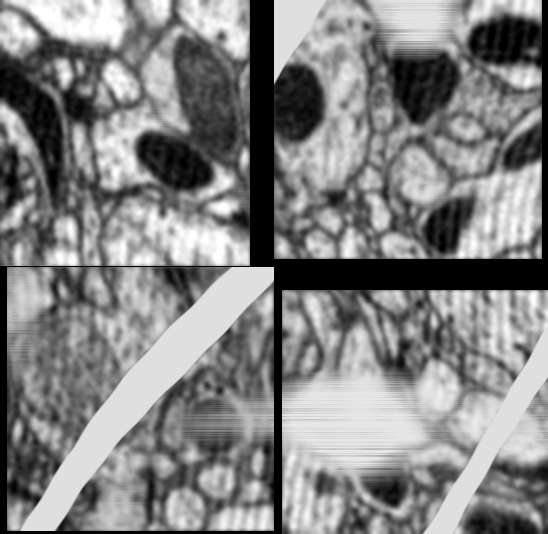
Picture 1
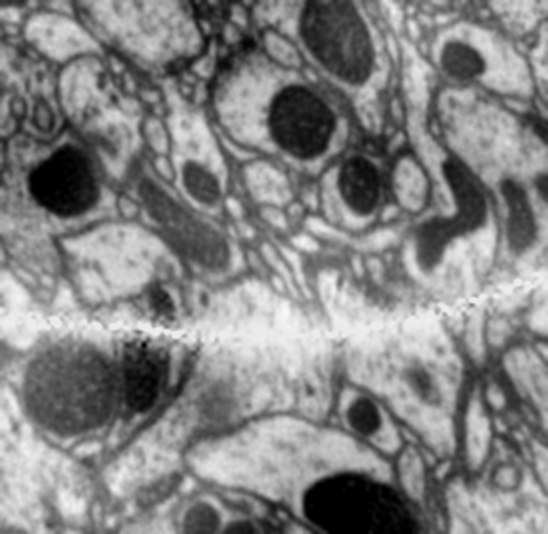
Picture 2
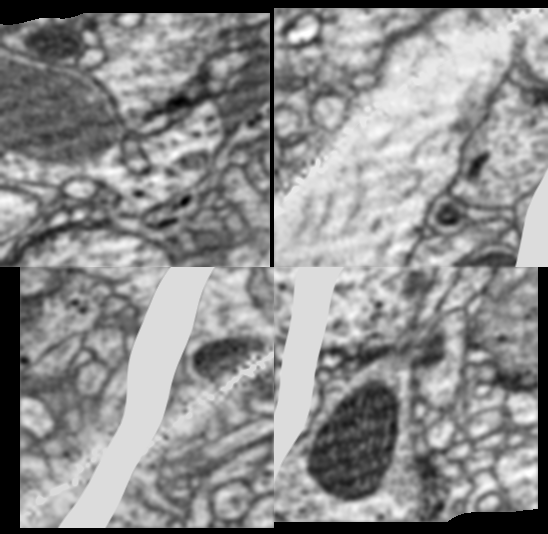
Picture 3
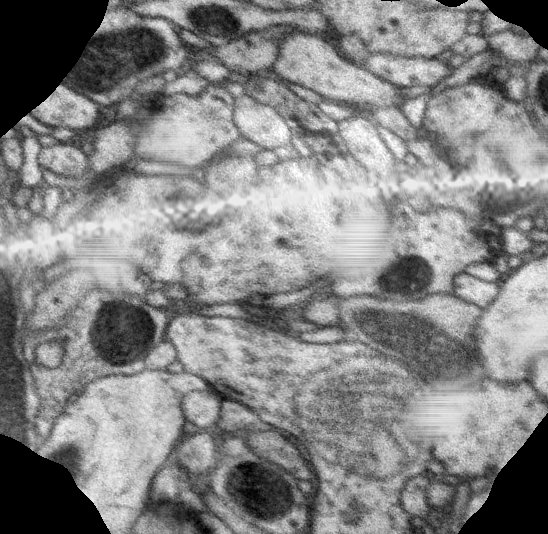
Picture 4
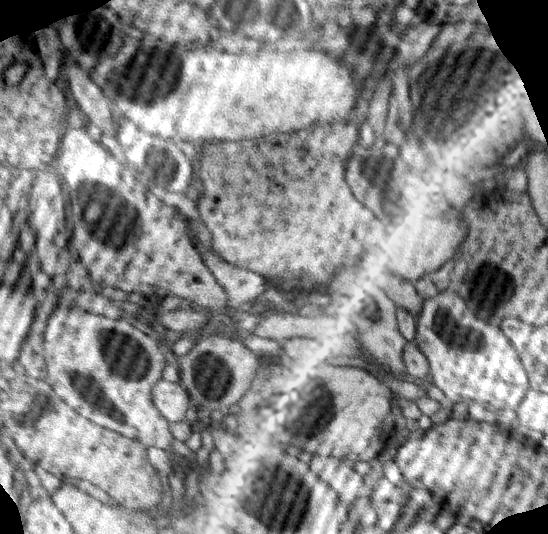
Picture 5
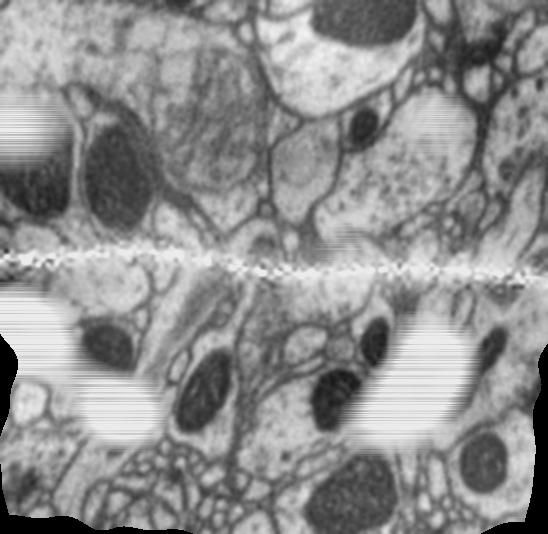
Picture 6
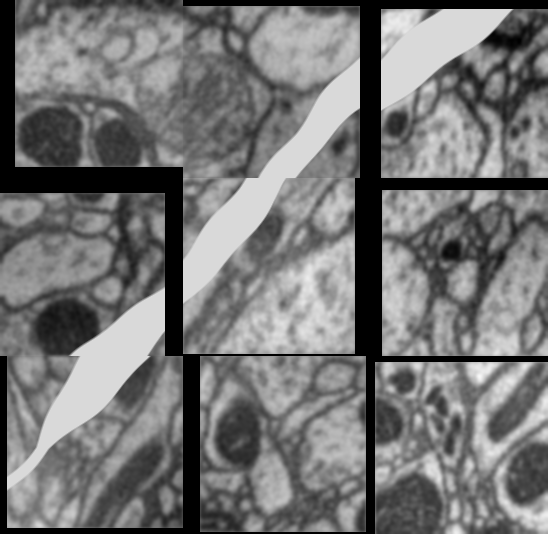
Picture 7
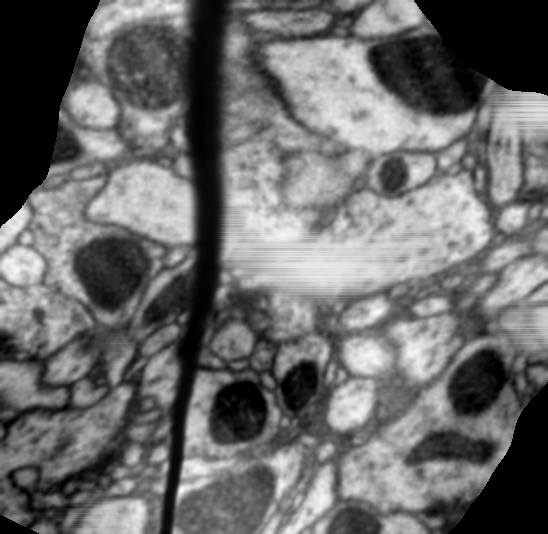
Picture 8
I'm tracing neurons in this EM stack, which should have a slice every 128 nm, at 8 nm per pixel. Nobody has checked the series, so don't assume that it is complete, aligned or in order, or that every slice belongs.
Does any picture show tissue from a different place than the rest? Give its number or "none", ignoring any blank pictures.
3

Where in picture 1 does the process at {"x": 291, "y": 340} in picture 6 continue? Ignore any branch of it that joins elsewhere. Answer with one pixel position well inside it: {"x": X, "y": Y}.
{"x": 492, "y": 377}

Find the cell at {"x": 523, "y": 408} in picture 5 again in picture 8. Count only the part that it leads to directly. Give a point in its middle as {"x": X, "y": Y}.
{"x": 15, "y": 382}

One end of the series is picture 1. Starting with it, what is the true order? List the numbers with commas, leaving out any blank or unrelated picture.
1, 4, 7, 6, 8, 2, 5

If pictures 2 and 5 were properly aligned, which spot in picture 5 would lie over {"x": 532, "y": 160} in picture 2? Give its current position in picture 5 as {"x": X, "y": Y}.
{"x": 53, "y": 442}

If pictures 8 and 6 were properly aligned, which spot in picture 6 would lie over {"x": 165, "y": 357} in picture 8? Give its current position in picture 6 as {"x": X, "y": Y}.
{"x": 178, "y": 415}

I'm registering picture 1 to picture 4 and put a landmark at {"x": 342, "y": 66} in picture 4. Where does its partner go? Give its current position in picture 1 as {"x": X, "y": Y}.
{"x": 350, "y": 342}

